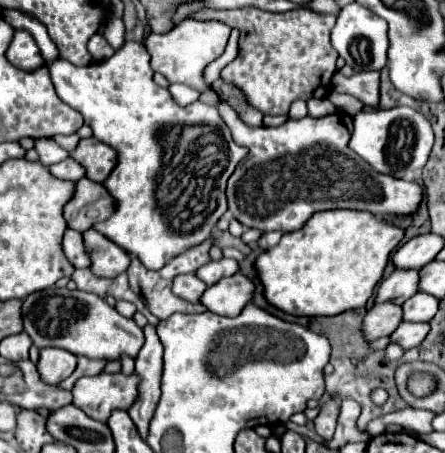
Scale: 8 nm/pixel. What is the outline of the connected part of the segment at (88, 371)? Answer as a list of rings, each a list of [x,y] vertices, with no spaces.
[[[78,356],[76,369],[72,375],[68,377],[68,379],[64,379],[64,381],[60,383],[60,389],[66,389],[66,391],[70,391],[78,379],[84,376],[95,376],[100,374],[106,364],[107,361],[92,360],[84,356]]]

